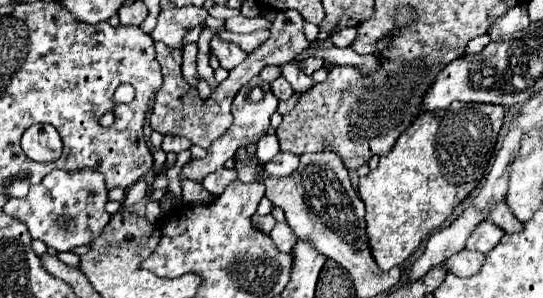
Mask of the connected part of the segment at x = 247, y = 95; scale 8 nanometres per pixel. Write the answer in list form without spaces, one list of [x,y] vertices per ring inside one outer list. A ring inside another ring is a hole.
[[[259,76],[253,78],[249,82],[249,86],[243,86],[235,100],[233,100],[233,108],[231,108],[231,114],[233,114],[233,126],[219,138],[213,142],[213,146],[207,150],[207,158],[203,160],[191,160],[187,166],[183,166],[183,176],[181,178],[189,178],[189,180],[199,180],[199,178],[205,178],[207,174],[211,174],[213,170],[219,170],[223,168],[223,164],[233,158],[233,154],[237,152],[237,148],[241,146],[247,146],[247,144],[255,144],[261,136],[265,136],[267,128],[269,128],[269,118],[271,114],[277,110],[277,98],[273,96],[271,88],[267,82],[263,82]]]

